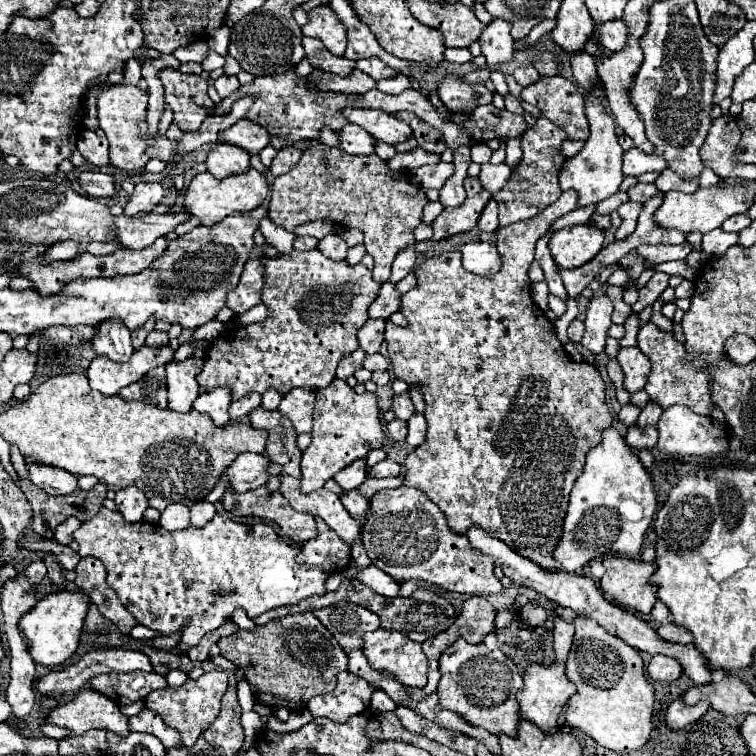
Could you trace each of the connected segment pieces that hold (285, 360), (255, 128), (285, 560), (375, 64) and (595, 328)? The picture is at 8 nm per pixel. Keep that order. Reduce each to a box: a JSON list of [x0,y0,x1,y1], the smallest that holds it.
[[196,249,380,401],[218,119,270,153],[74,507,328,653],[354,57,396,81],[582,295,612,353]]

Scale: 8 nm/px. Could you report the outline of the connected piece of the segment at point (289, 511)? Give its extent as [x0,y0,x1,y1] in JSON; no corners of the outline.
[222,487,318,543]

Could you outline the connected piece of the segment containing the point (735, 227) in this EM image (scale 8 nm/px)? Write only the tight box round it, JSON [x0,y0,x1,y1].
[722,215,752,233]

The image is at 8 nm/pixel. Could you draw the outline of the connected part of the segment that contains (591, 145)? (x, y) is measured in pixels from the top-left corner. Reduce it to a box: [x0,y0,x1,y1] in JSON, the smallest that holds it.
[558,95,624,205]

